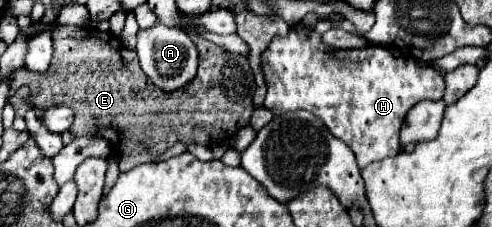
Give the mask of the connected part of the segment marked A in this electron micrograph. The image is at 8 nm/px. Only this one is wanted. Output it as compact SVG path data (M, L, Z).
M156 22L152 28L138 30L136 52L138 52L140 66L146 72L146 76L152 80L152 84L156 84L162 90L176 90L176 88L188 84L196 76L198 52L184 30L168 28L160 22Z

